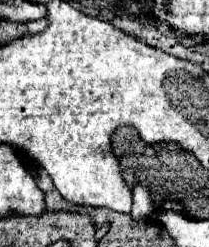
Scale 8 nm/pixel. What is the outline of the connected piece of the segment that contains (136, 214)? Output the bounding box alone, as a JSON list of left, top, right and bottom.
[130,185,156,219]

